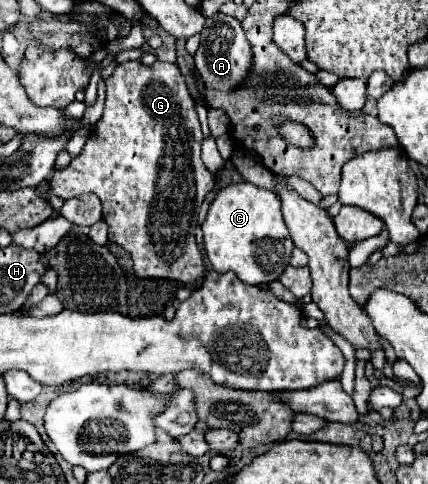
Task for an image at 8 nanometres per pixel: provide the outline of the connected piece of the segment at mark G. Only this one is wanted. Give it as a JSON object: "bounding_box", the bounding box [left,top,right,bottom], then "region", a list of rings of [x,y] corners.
{"bounding_box":[49,61,213,285],"region":[[[129,61],[117,65],[113,75],[105,79],[105,85],[105,111],[95,123],[93,135],[65,169],[57,169],[53,173],[49,179],[49,195],[71,199],[93,191],[103,205],[103,219],[109,225],[109,241],[121,245],[131,255],[137,277],[175,279],[185,285],[195,285],[205,273],[201,253],[195,243],[197,213],[205,195],[213,189],[213,175],[201,161],[203,135],[185,77],[175,63],[157,61],[155,65],[143,65],[141,61]]]}

